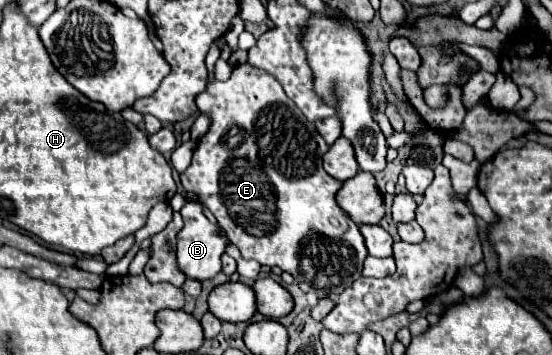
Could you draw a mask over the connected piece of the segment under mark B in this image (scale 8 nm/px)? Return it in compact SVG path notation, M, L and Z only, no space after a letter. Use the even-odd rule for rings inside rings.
M187 202L181 210L181 216L185 220L185 226L177 236L177 262L189 278L199 280L199 282L209 280L217 272L221 272L221 256L225 254L229 240L227 240L227 236L223 236L219 232L219 228L213 222L207 220L207 216L203 214L199 204Z

